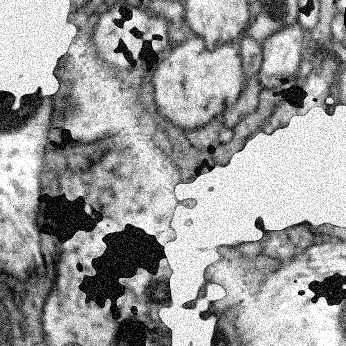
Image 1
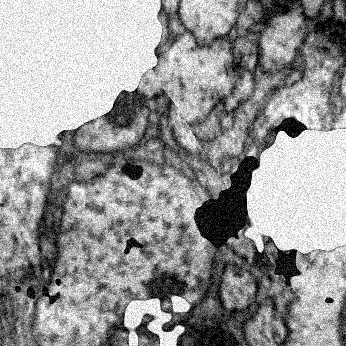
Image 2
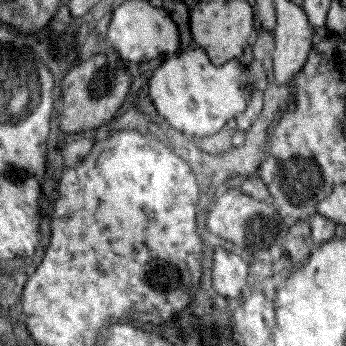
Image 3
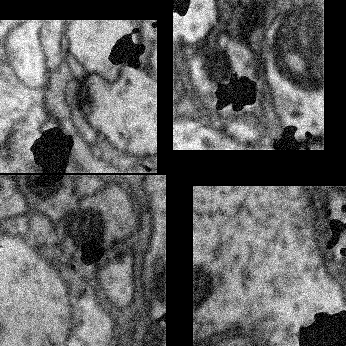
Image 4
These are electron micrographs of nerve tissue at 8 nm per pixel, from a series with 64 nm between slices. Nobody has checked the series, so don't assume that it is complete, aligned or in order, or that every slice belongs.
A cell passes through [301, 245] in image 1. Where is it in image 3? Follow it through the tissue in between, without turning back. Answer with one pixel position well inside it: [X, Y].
[322, 230]

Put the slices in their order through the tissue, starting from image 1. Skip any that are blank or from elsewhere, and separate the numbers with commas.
1, 2, 3, 4

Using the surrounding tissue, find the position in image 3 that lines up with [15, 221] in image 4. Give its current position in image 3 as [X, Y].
[327, 222]

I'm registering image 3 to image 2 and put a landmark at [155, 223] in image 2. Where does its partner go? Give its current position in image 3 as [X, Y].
[143, 209]

